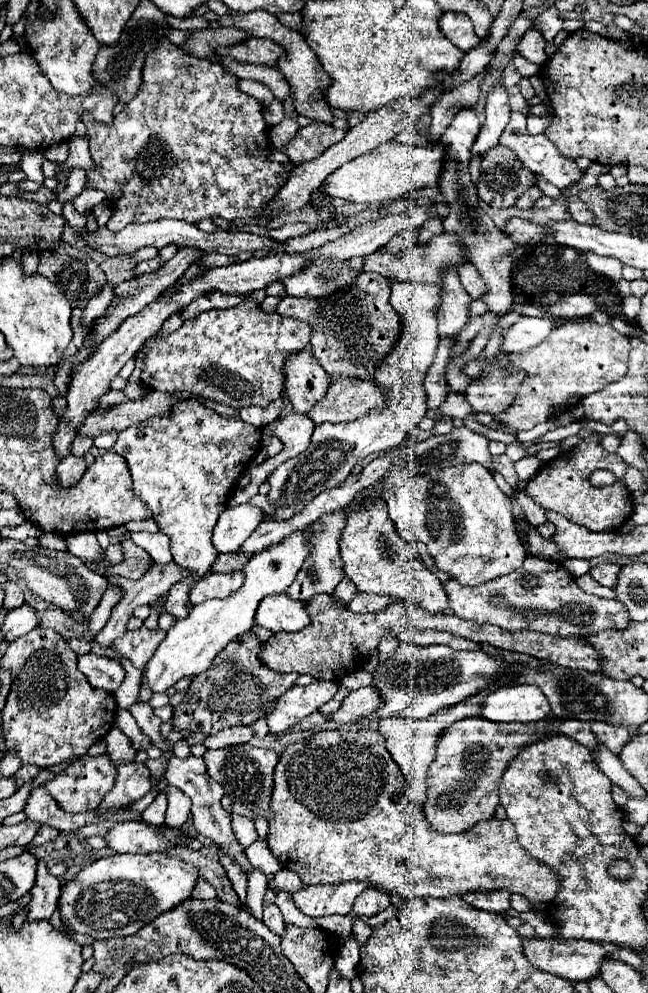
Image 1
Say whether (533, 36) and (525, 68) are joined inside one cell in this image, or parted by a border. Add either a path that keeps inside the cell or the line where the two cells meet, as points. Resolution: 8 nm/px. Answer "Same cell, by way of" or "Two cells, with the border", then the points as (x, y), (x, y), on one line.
Two cells, with the border (518, 48), (519, 53), (525, 59), (527, 59), (527, 61), (530, 61), (531, 63), (540, 66)

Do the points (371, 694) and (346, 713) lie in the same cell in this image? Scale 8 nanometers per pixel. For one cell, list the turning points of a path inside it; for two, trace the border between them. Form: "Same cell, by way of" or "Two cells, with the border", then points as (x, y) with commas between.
Same cell, by way of (356, 702)

